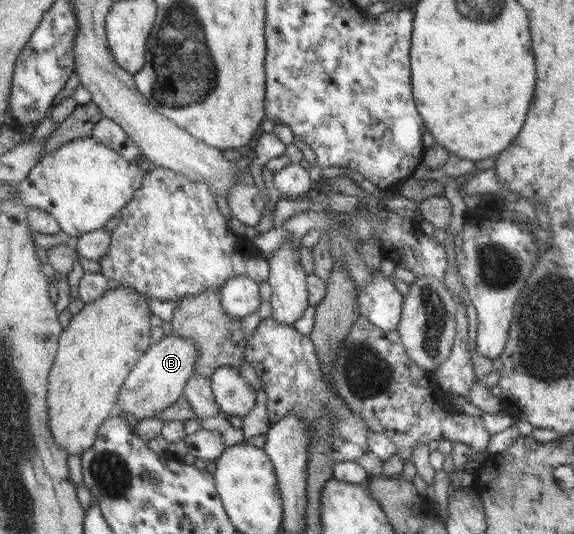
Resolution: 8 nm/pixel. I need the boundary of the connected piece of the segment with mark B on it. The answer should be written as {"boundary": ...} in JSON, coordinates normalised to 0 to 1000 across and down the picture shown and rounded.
{"boundary":[[[303,624],[284,629],[274,642],[265,640],[218,706],[200,751],[199,773],[211,781],[226,773],[237,787],[275,779],[319,740],[321,723],[336,700],[343,661],[347,654],[334,639]]]}

